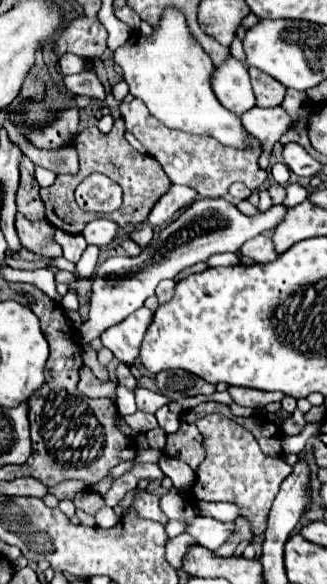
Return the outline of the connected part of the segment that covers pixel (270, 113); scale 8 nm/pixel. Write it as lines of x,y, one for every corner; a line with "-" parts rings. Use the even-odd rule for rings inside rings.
253,108
241,116
241,122
245,130
249,130
255,138
261,140
263,152
259,158
259,165
267,169
270,164
273,144
279,142
279,138
291,130
293,118
281,108

